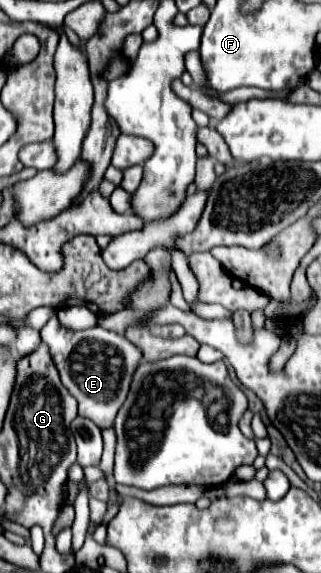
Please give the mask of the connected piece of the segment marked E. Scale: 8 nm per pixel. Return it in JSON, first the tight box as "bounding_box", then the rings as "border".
{"bounding_box":[41,317,141,427],"border":[[[51,317],[43,325],[41,339],[49,345],[51,359],[59,369],[63,385],[77,399],[79,415],[91,419],[97,427],[111,427],[119,405],[123,405],[127,397],[131,373],[141,361],[141,351],[115,331],[107,331],[99,325],[85,331],[73,331],[65,329],[57,317]]]}

